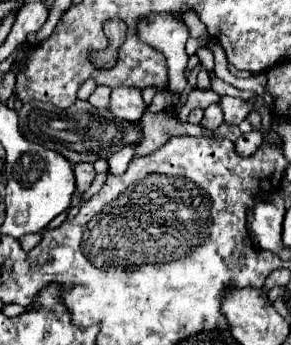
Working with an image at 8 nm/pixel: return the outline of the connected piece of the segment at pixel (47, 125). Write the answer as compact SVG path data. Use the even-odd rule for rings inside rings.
M30 101L18 109L20 131L26 139L62 153L70 163L94 163L98 157L108 159L128 143L138 143L140 133L130 121L114 117L108 109L96 109L88 101L76 101L70 109L58 109L50 103Z

